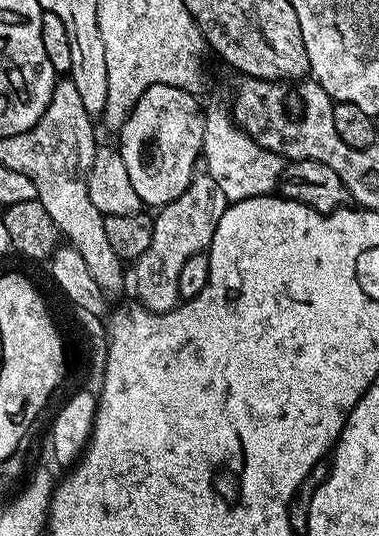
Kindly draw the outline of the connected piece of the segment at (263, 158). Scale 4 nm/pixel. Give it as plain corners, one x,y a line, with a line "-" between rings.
213,107
205,111
205,128
203,129
203,145
201,146
203,156
203,167
209,170
209,175
213,178
213,183
226,195
229,203
238,203
251,197
267,195
278,190
281,181
281,172
284,171
286,160
280,155
268,151
252,139
248,131
241,130
233,122
230,108

